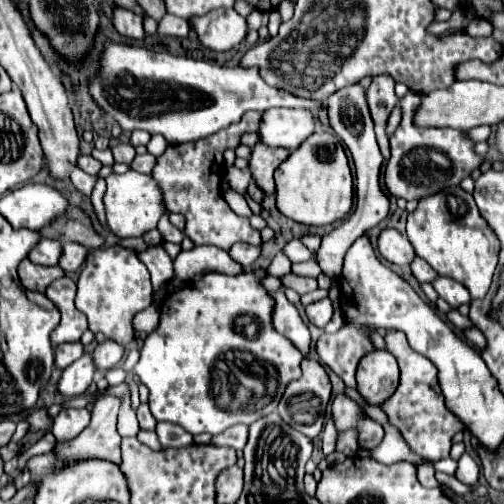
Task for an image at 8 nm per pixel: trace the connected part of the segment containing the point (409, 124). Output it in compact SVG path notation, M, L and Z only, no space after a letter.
M409 91L401 99L403 119L397 131L391 135L391 159L385 169L385 185L389 193L407 201L439 193L443 187L457 187L483 163L483 157L473 151L475 143L467 137L467 131L457 131L451 127L417 127L413 123L417 105L421 105L421 95L415 91Z

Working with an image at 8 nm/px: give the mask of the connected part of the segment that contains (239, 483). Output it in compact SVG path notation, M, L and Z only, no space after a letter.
M231 467L231 471L221 471L217 483L217 503L237 503L243 491L243 469Z

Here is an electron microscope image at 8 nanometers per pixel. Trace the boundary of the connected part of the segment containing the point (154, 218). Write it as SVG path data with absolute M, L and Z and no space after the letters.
M129 169L123 175L111 173L105 181L107 181L107 191L103 203L105 203L105 213L109 217L109 227L115 235L143 237L147 231L157 227L161 215L165 215L165 205L163 205L163 191L159 189L157 181L151 175L143 175Z

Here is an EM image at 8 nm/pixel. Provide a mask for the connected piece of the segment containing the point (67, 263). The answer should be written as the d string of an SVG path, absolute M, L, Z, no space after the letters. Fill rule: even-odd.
M63 243L63 259L59 261L59 267L63 267L65 273L77 271L87 257L89 249L79 245L79 243Z

